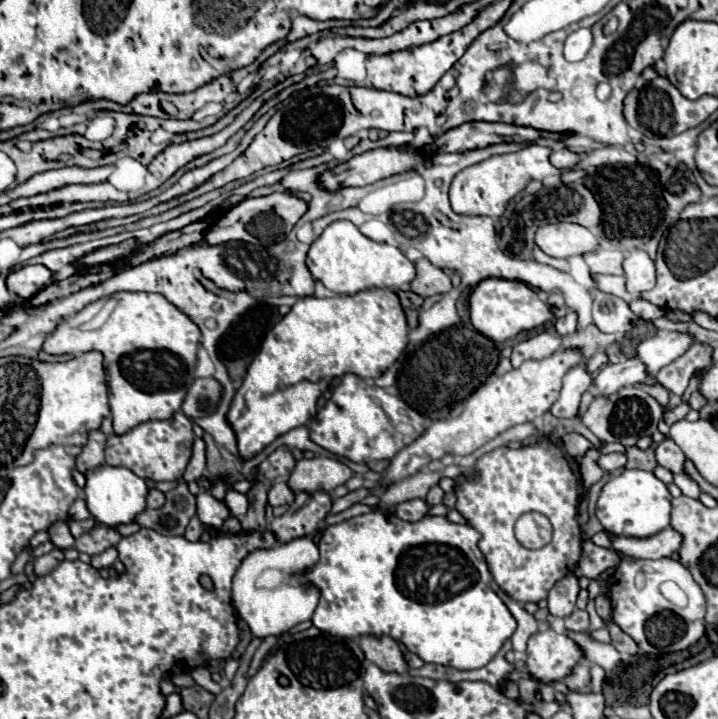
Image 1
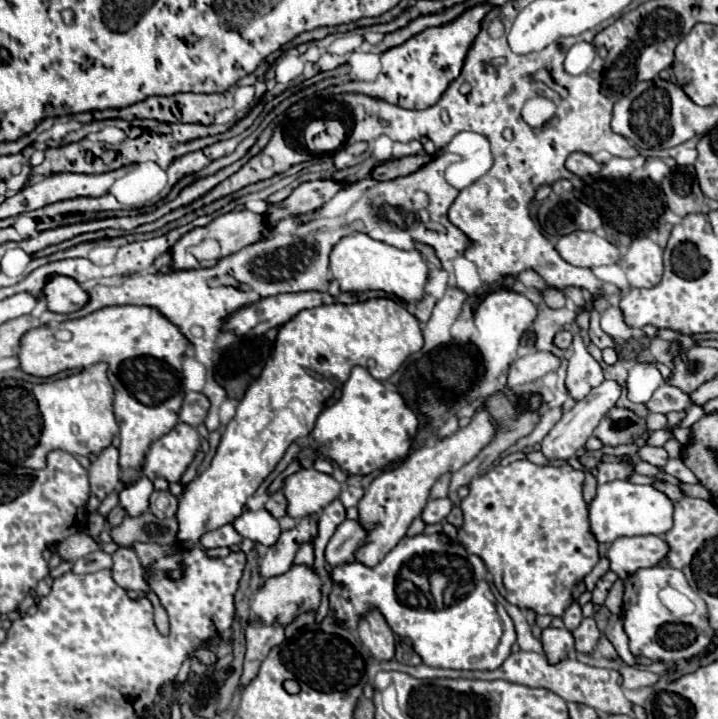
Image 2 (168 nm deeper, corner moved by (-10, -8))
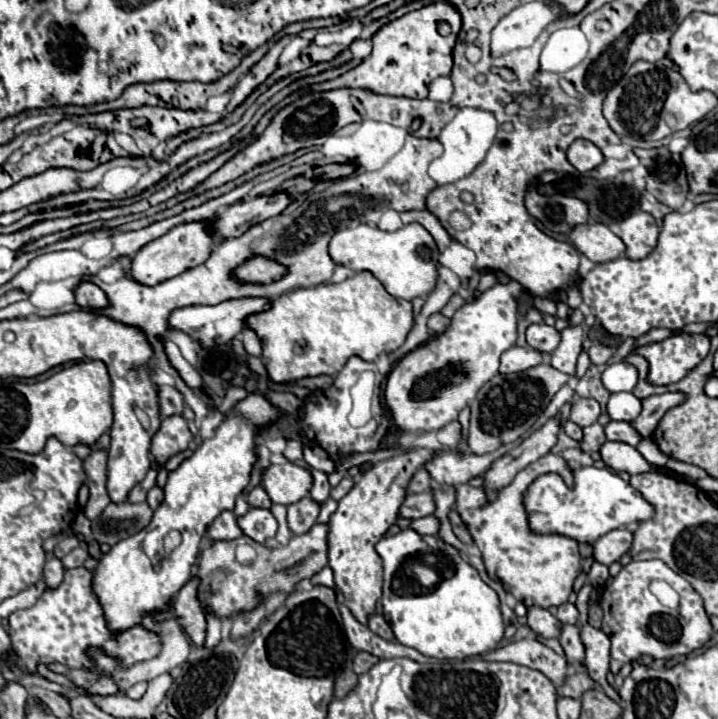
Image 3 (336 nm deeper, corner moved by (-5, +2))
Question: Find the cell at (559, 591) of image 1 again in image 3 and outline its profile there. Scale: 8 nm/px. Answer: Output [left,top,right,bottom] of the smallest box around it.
[556,602,578,624]

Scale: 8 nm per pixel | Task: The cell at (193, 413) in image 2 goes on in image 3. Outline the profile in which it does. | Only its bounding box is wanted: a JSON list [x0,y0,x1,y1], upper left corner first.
[158,386,184,418]

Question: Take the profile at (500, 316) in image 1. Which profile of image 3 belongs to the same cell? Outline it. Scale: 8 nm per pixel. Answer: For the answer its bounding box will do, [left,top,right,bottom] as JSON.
[384,280,524,434]

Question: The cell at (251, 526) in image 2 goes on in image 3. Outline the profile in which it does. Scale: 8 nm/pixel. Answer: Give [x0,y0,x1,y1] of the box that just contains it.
[238,508,278,544]

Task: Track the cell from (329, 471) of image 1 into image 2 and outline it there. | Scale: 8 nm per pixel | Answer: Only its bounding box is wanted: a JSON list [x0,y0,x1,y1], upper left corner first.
[283,470,341,520]

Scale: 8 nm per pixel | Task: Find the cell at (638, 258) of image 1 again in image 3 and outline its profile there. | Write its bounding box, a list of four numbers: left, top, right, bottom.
[620,212,658,260]

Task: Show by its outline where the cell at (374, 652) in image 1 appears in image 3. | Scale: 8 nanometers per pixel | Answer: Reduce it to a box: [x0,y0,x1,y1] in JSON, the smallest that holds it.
[328,448,436,626]

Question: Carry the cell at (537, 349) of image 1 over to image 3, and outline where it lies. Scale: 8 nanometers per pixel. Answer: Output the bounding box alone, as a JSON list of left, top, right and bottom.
[500,346,544,374]

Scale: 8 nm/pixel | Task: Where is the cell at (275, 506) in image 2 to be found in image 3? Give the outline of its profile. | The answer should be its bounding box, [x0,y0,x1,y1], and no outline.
[248,486,272,508]

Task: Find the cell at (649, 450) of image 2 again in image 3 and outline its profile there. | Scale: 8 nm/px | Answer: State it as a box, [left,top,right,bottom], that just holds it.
[606,422,644,446]

